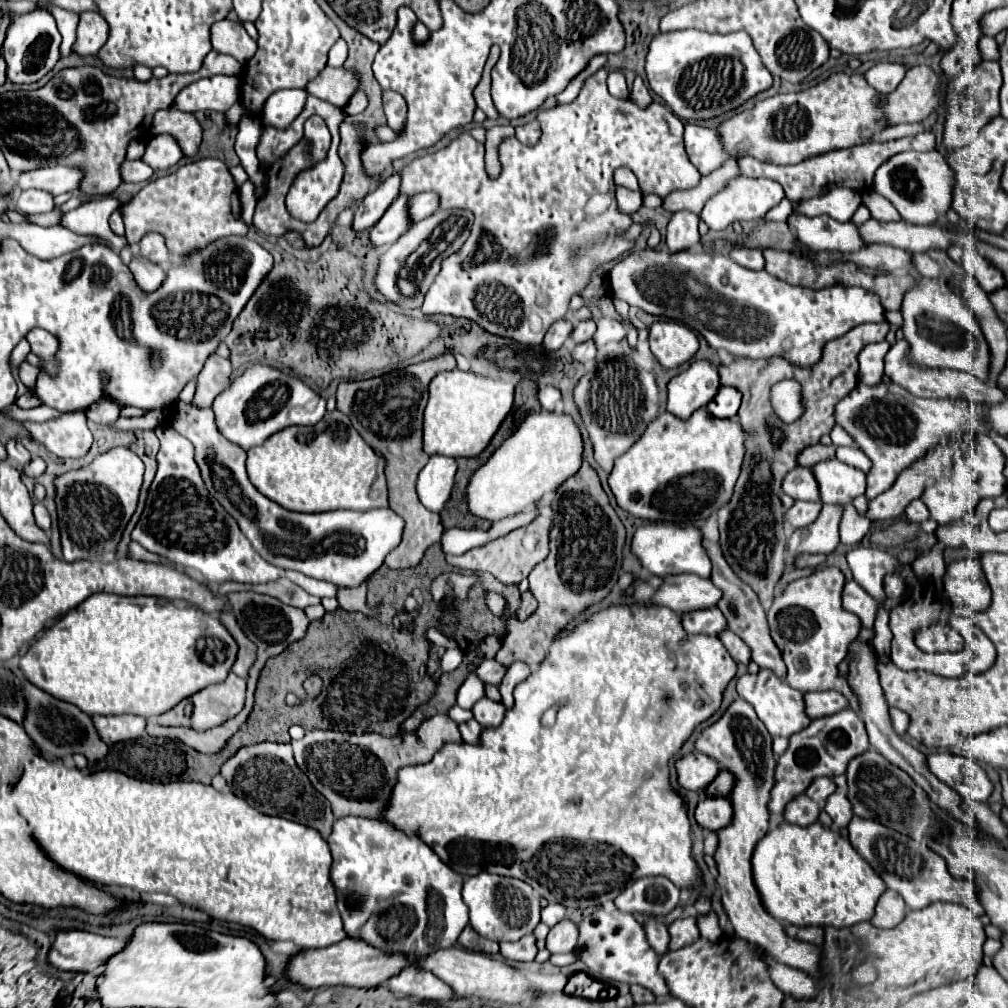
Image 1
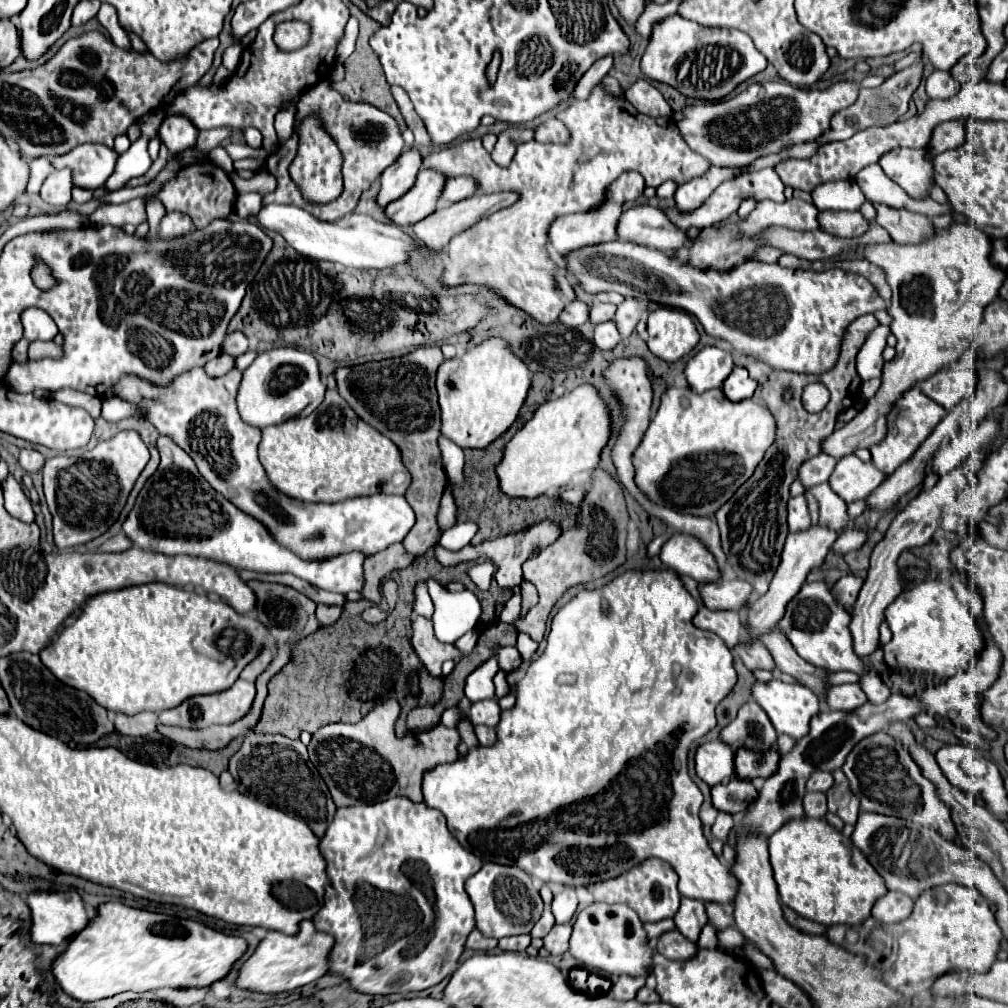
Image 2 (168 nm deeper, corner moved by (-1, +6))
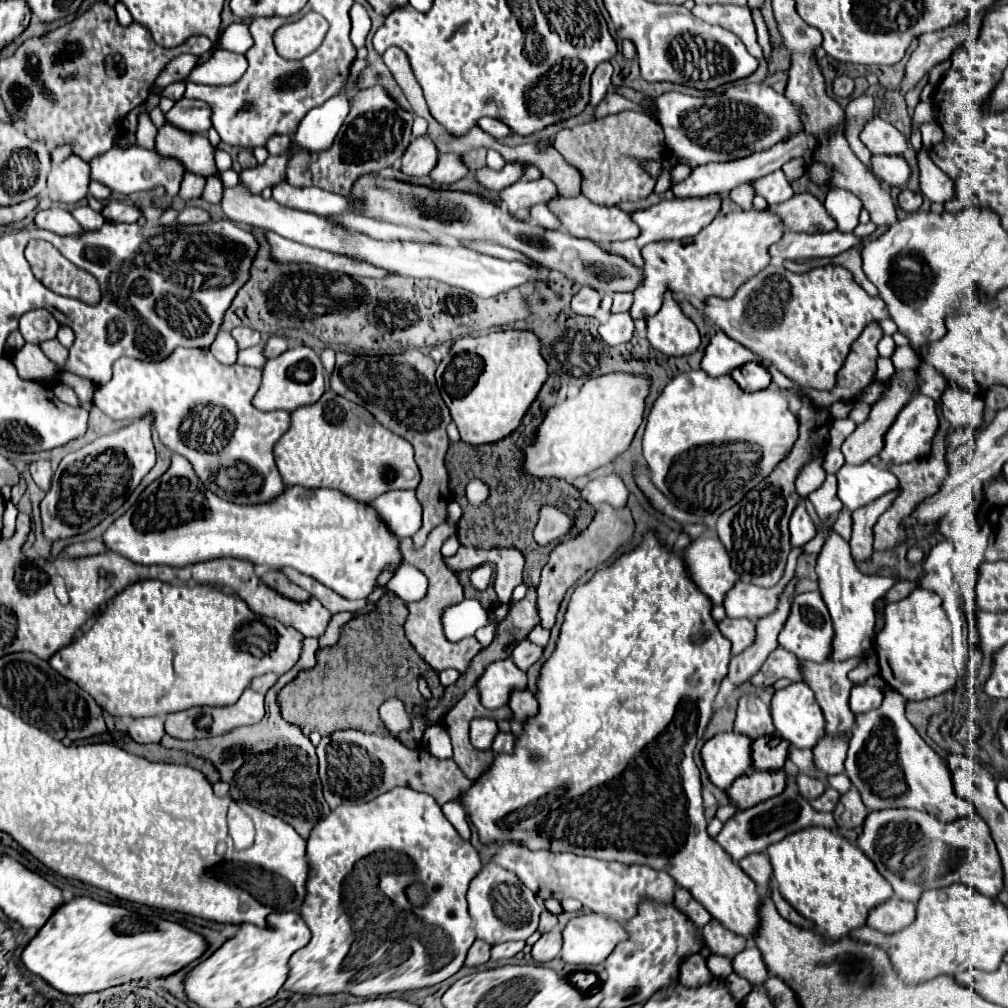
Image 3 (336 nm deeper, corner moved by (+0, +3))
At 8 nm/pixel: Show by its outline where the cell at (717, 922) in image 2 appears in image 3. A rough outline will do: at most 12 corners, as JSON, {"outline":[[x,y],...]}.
{"outline":[[712,919],[702,937],[712,953],[734,957],[746,947],[742,935]]}

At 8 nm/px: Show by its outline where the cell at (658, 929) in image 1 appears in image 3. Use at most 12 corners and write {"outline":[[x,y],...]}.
{"outline":[[700,953],[680,965],[680,983],[698,987],[712,973]]}

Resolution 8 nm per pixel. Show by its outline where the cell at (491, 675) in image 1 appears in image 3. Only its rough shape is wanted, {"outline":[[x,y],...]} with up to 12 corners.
{"outline":[[522,641],[512,651],[512,661],[526,671],[542,655],[542,647]]}

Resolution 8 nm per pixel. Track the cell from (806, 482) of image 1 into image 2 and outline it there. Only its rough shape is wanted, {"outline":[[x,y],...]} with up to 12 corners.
{"outline":[[819,454],[799,468],[805,488],[827,482],[837,460]]}

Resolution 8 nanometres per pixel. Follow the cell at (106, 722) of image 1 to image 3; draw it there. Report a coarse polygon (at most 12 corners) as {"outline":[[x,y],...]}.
{"outline":[[162,717],[134,719],[128,733],[136,743],[158,743]]}

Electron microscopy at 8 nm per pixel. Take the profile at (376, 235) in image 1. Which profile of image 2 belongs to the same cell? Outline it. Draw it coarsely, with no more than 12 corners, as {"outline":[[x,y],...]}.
{"outline":[[421,170],[415,186],[387,206],[401,226],[435,212],[447,176]]}

